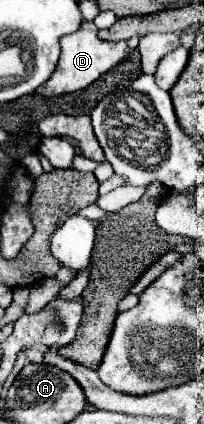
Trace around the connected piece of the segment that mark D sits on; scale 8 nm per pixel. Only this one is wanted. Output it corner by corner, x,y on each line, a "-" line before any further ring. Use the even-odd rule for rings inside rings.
86,21
78,33
66,35
62,37
62,55
58,61
56,71
52,73
52,77
38,87
34,93
36,95
44,95
44,97
56,97
56,95
64,95
64,93
74,93
80,89
86,89
90,83
94,83
100,75
104,75
108,69
112,69
114,65
118,65
126,55
128,55
128,45
126,41
102,41
98,39
98,29
92,21

